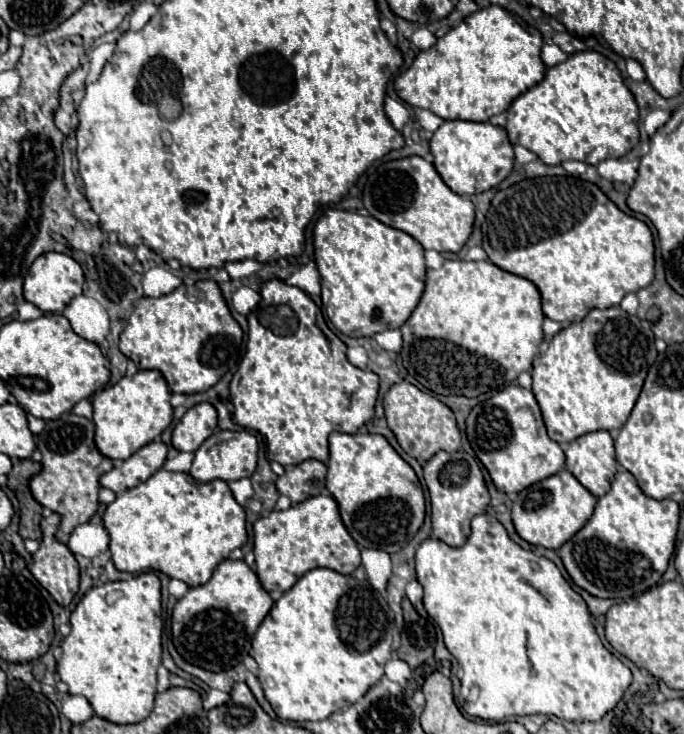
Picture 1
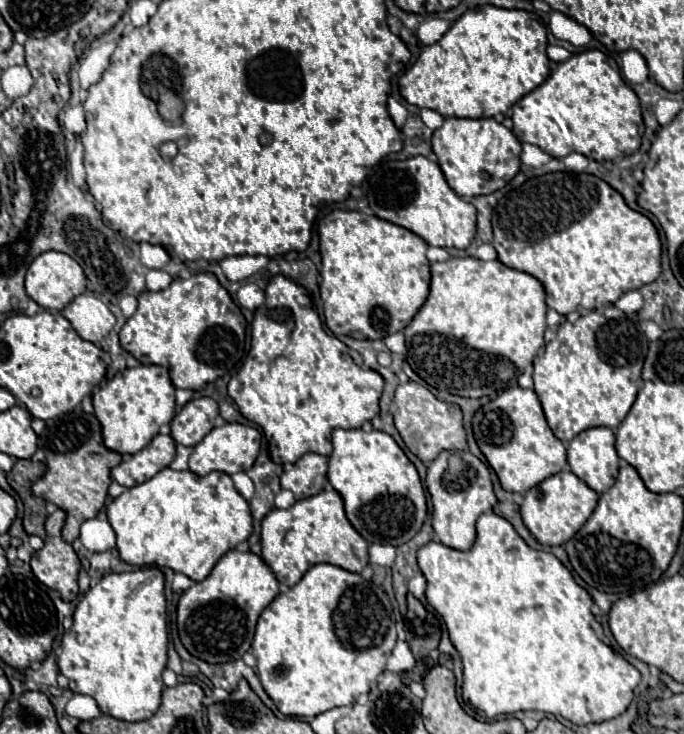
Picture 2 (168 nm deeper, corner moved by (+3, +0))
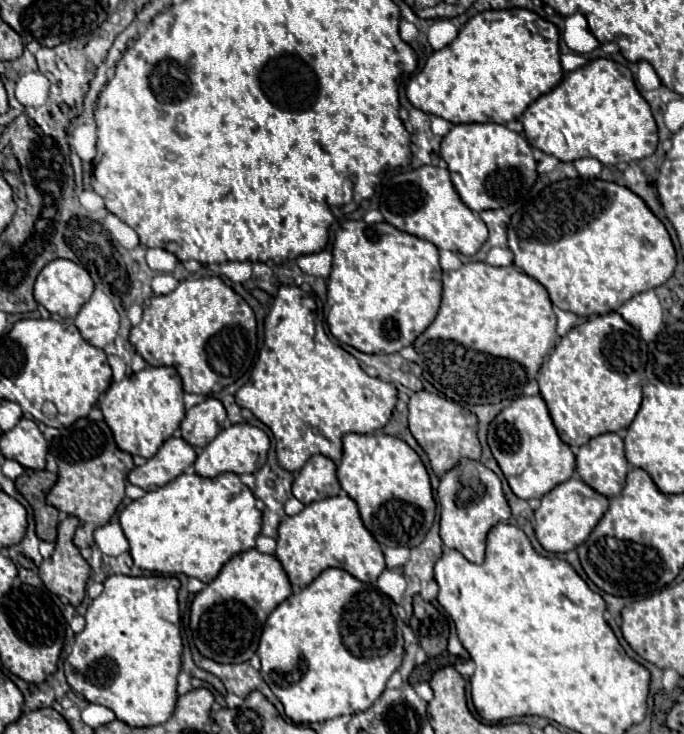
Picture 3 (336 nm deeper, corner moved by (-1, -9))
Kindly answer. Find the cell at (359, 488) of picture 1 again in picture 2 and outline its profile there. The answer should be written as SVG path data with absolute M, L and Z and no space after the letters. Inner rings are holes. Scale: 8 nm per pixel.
M336 429L334 451L328 457L328 481L342 495L344 511L352 527L368 543L400 547L408 543L426 519L426 495L416 467L384 431Z

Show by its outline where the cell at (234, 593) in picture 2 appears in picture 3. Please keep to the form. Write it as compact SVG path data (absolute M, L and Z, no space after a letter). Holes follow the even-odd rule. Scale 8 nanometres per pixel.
M256 548L236 554L192 602L190 628L196 648L220 664L248 662L258 650L268 614L290 594L292 584L276 556L262 554Z

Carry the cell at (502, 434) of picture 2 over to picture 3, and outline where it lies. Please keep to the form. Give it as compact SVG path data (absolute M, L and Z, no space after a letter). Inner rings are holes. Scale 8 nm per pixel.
M520 396L508 408L504 408L490 424L488 446L500 464L512 492L524 500L542 498L554 486L572 478L576 468L572 448L560 440L546 402L540 396Z

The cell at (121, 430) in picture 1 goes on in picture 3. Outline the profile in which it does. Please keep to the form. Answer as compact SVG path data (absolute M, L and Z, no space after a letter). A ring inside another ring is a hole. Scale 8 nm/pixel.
M146 366L144 370L136 372L136 374L130 374L126 376L124 380L120 382L114 382L100 398L100 410L104 412L104 420L106 424L110 426L110 430L114 432L114 440L116 444L124 450L124 452L130 452L132 456L142 456L142 458L152 458L158 448L162 446L164 440L168 440L174 430L180 426L182 422L182 416L184 416L184 390L182 390L182 380L176 372L176 368L172 366Z

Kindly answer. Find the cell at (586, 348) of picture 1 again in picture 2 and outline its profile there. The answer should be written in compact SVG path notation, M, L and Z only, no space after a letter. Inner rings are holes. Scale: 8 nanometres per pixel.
M614 305L594 309L574 323L562 323L556 331L556 339L552 339L544 347L544 353L534 359L534 391L542 403L552 433L566 443L590 427L618 427L636 399L646 351L648 339L640 323L618 311Z

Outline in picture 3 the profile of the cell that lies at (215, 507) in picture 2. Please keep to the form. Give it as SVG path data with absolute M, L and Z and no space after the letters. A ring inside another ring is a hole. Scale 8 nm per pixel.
M224 472L214 478L180 474L166 486L130 502L120 512L120 526L130 542L132 560L142 570L152 570L160 574L186 574L208 584L218 576L222 566L232 556L256 546L256 536L262 528L262 512L256 508L256 496L240 480L238 474Z

